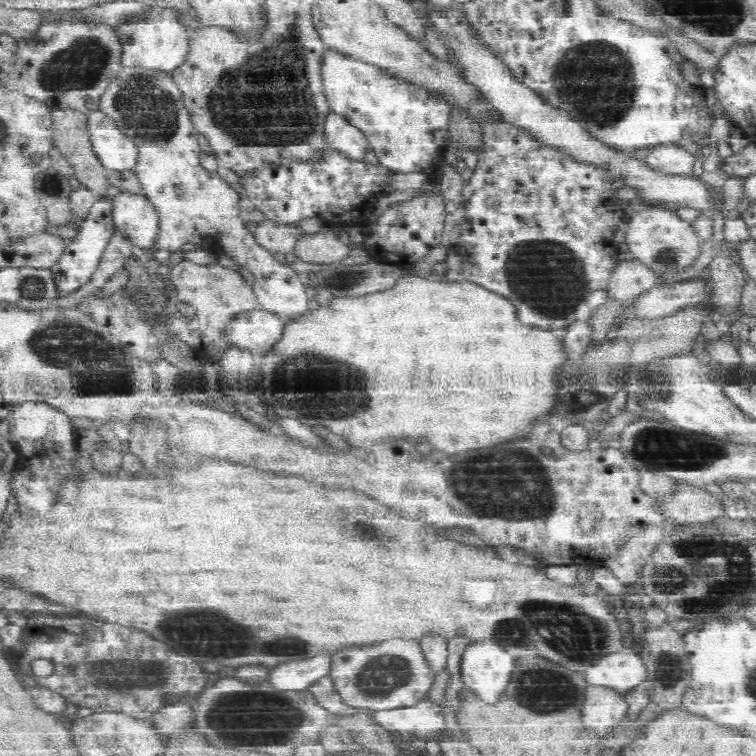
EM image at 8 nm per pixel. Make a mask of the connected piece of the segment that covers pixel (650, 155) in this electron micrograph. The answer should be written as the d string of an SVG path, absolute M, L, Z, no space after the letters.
M676 143L651 147L645 154L645 161L662 172L675 172L676 174L690 174L698 169L699 164L696 156Z

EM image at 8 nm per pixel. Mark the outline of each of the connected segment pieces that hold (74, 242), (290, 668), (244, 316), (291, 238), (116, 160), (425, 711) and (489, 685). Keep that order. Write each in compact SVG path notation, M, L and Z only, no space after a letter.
M108 197L98 198L91 208L90 214L82 220L79 233L70 240L67 250L51 266L52 279L54 279L54 285L56 285L56 291L58 291L56 299L69 297L70 294L76 293L78 289L81 289L93 279L98 263L105 252L106 242L108 242L114 227L111 214L111 199Z
M312 656L306 660L290 660L278 666L272 666L268 680L272 687L281 690L306 689L312 682L326 676L330 670L330 656Z
M252 308L240 313L226 328L233 346L249 350L261 359L284 334L288 320L264 308Z
M258 217L254 234L257 243L271 253L290 253L296 242L303 238L295 224L284 224L261 217Z
M99 109L87 115L87 131L97 157L109 170L134 168L139 157L139 146L114 119Z
M424 698L414 706L404 706L390 710L374 711L376 722L384 729L398 730L404 734L411 734L414 730L430 730L430 732L446 732L446 707Z
M496 641L469 644L461 658L463 681L480 701L496 704L513 677L518 660Z

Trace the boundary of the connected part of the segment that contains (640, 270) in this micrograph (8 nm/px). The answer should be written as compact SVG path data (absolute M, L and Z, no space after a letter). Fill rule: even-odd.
M620 260L610 275L606 294L621 302L634 301L657 284L657 273L639 260Z

